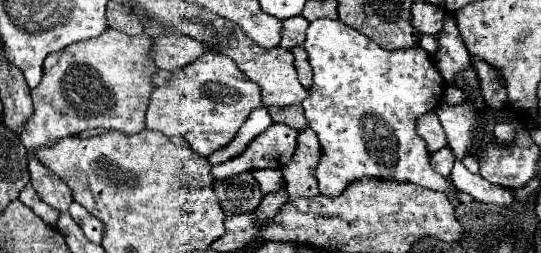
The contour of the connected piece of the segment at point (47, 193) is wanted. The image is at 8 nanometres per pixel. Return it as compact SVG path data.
M36 157L28 159L28 169L30 169L30 183L34 185L38 197L48 203L50 207L58 209L60 213L66 213L70 203L72 203L72 191L70 187L54 173L48 171L48 167L44 163L40 163Z

